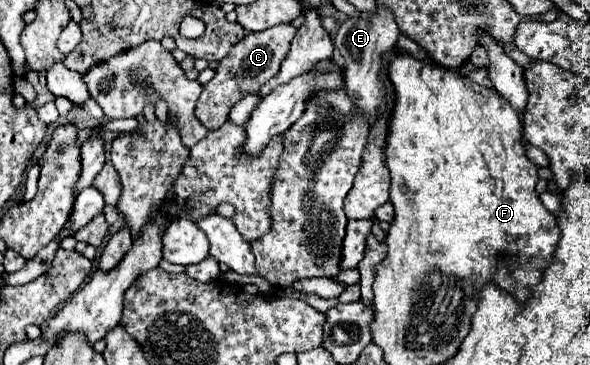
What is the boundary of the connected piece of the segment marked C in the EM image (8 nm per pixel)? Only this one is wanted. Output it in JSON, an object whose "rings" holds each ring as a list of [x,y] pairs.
{"rings":[[[277,24],[273,28],[267,28],[263,32],[251,32],[241,42],[237,42],[229,56],[219,62],[219,68],[215,70],[215,78],[203,86],[203,94],[197,100],[197,118],[211,130],[225,124],[227,114],[231,106],[247,92],[257,92],[269,78],[273,78],[279,72],[279,66],[283,58],[289,52],[291,40],[297,34],[297,26],[293,24]]]}

